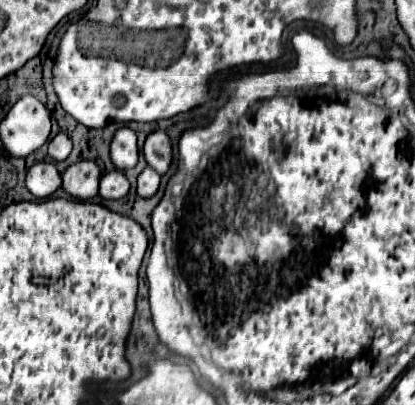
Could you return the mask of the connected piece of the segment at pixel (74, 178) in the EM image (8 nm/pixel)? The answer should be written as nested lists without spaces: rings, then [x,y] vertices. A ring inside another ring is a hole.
[[[83,160],[63,172],[63,190],[79,200],[89,200],[99,194],[101,170],[95,162]]]

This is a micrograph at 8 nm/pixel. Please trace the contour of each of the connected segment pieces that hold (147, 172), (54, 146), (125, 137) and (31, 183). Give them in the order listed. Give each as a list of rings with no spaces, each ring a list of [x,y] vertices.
[[[147,166],[137,180],[137,194],[141,198],[151,198],[159,190],[159,186],[161,186],[161,176],[151,166]]]
[[[59,132],[51,142],[49,142],[49,156],[53,158],[53,160],[57,160],[57,162],[61,162],[61,160],[65,160],[69,154],[71,154],[71,140],[67,138],[67,134],[63,134],[63,132]]]
[[[119,128],[111,142],[111,160],[119,170],[135,168],[139,160],[139,146],[137,136],[129,128]]]
[[[35,164],[27,172],[27,188],[35,198],[49,198],[57,188],[61,188],[61,174],[53,164]]]

